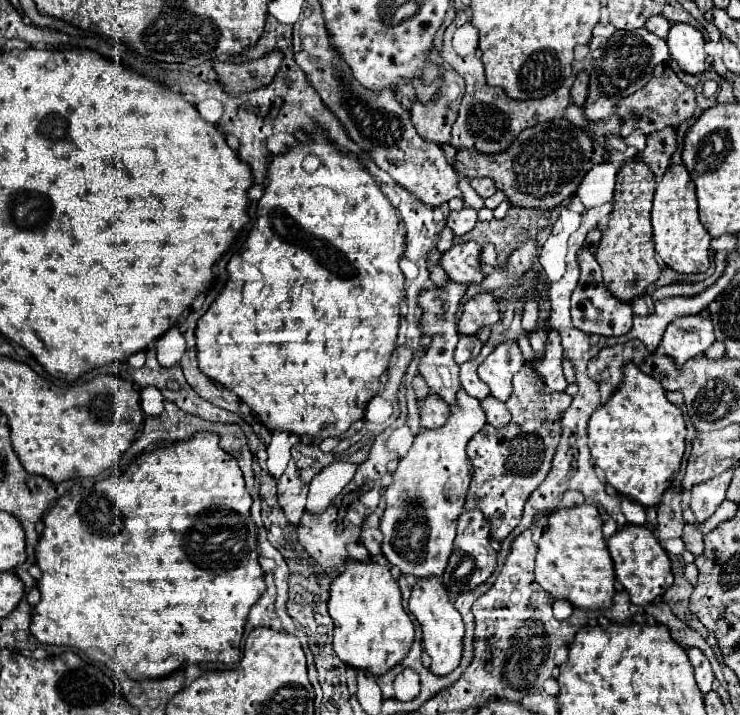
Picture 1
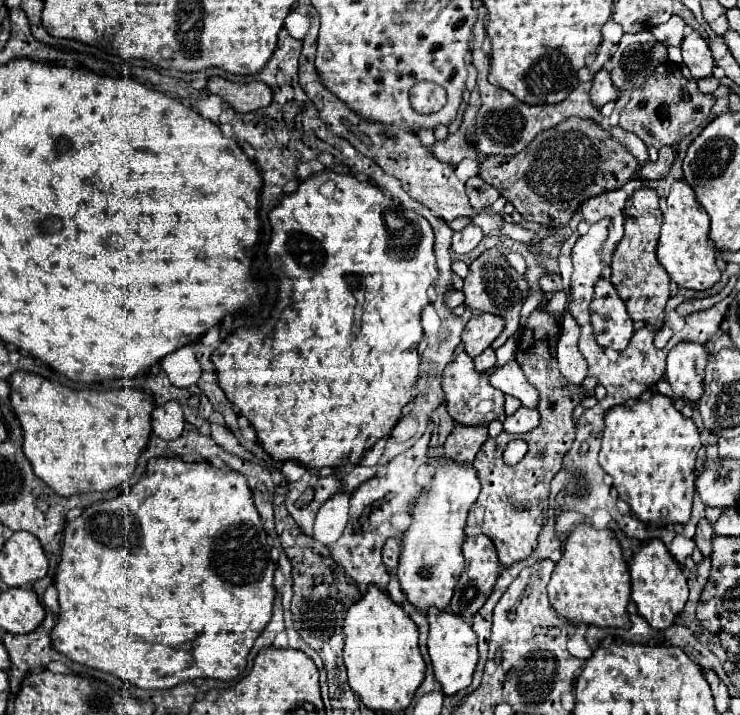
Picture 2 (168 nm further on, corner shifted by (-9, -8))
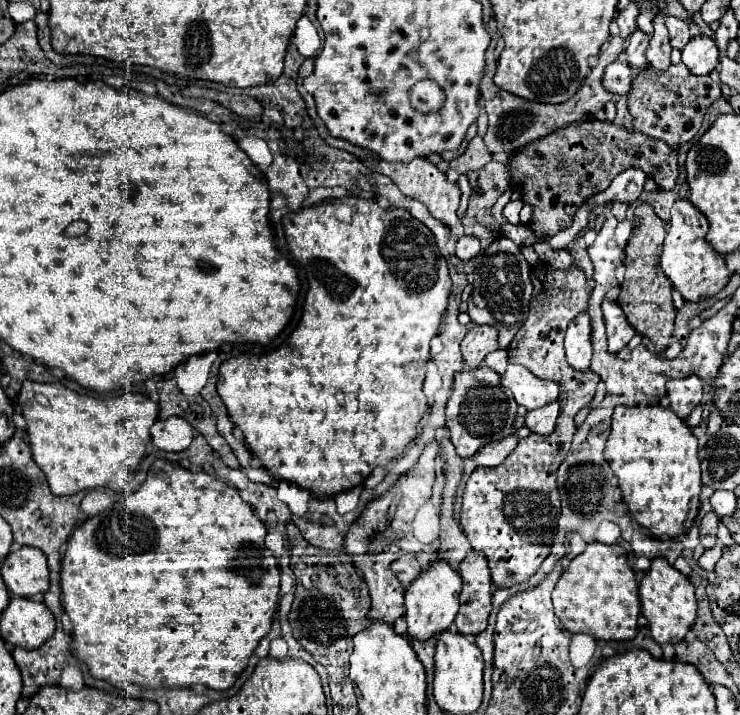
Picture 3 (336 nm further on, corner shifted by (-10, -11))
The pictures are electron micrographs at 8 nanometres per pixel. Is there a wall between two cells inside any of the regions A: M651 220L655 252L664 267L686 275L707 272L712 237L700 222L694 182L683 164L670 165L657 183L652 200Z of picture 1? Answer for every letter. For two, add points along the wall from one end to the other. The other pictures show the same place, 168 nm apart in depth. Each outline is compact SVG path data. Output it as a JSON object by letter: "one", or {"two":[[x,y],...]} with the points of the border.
{"A":"one"}

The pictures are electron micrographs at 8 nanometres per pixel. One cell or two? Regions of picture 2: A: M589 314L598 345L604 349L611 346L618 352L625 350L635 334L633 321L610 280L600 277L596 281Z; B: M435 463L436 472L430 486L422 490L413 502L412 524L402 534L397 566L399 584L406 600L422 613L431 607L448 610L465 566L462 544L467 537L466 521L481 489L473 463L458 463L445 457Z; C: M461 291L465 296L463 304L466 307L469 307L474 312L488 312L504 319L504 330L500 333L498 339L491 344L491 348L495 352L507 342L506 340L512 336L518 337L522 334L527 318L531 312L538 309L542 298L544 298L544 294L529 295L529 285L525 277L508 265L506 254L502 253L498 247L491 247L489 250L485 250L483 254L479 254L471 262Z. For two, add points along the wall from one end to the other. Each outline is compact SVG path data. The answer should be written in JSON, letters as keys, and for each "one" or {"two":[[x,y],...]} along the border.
{"A":"one","B":"one","C":{"two":[[529,295],[523,301],[520,308],[517,320],[517,335]]}}

